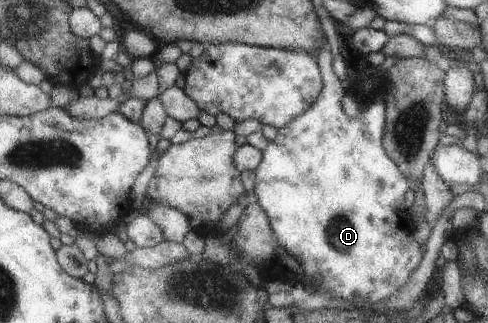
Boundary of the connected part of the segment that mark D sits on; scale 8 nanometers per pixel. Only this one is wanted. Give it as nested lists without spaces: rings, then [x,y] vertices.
[[[322,39],[318,48],[314,51],[316,62],[322,79],[322,88],[313,103],[303,112],[295,117],[289,124],[276,131],[275,137],[262,149],[261,159],[252,169],[254,175],[254,188],[252,192],[256,197],[256,204],[267,214],[271,223],[272,232],[275,234],[276,243],[289,255],[292,255],[300,264],[304,276],[308,279],[310,286],[307,291],[321,292],[327,297],[336,298],[353,306],[364,304],[379,304],[395,292],[399,292],[409,281],[412,271],[418,266],[422,258],[422,246],[413,237],[412,222],[409,213],[403,203],[403,194],[410,188],[410,181],[402,175],[398,167],[385,155],[381,143],[381,134],[384,122],[384,93],[371,96],[371,102],[367,109],[357,114],[357,117],[347,117],[340,106],[343,94],[340,81],[331,70],[331,53],[327,40]]]

